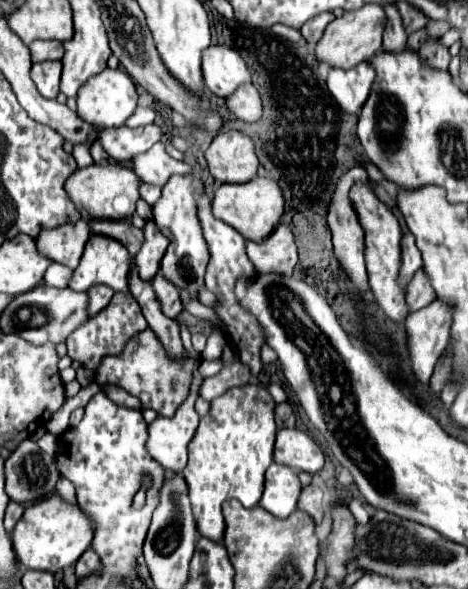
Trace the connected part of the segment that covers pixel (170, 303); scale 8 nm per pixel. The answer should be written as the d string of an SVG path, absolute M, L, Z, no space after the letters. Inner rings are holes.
M161 272L155 274L155 278L151 280L151 286L153 286L153 290L155 290L155 296L157 296L159 304L161 304L163 314L165 314L167 318L177 318L177 314L183 310L183 302L181 302L181 298L179 298L177 288L173 288L173 286L161 276Z

